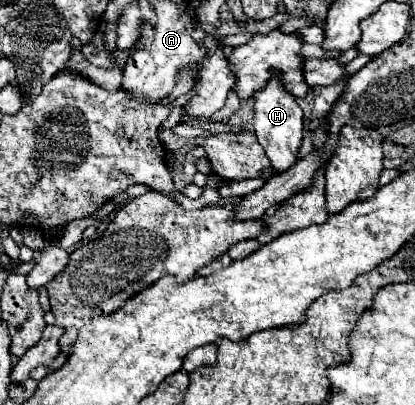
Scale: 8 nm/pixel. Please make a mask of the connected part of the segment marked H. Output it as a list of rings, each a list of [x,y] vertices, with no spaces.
[[[274,76],[266,84],[266,88],[254,94],[254,134],[262,144],[262,148],[266,150],[266,156],[270,158],[270,166],[276,174],[286,172],[296,164],[298,150],[304,138],[304,114],[296,104],[294,96],[282,88],[278,76]]]

